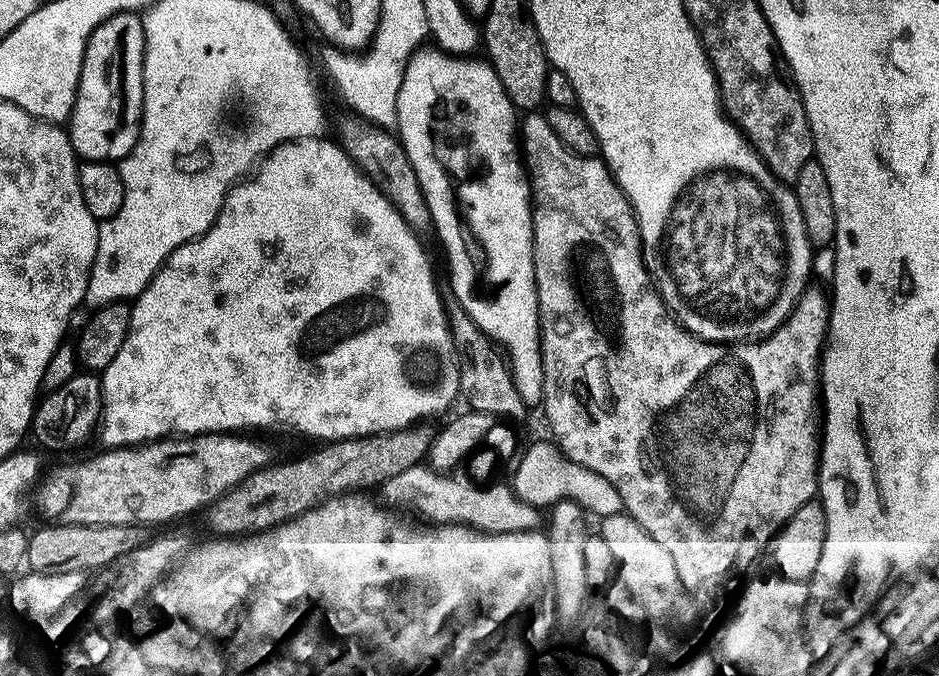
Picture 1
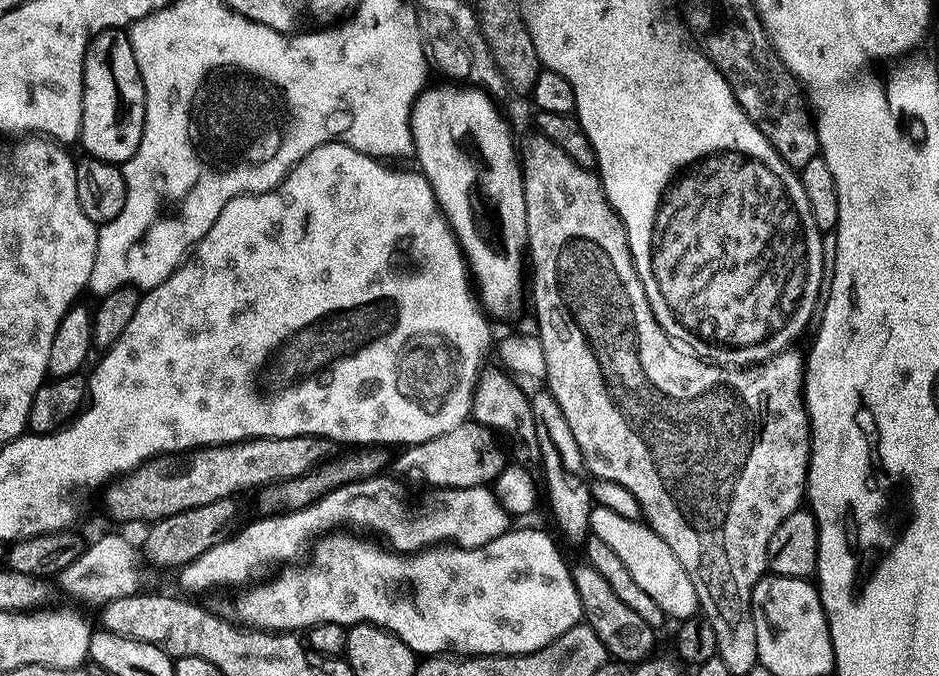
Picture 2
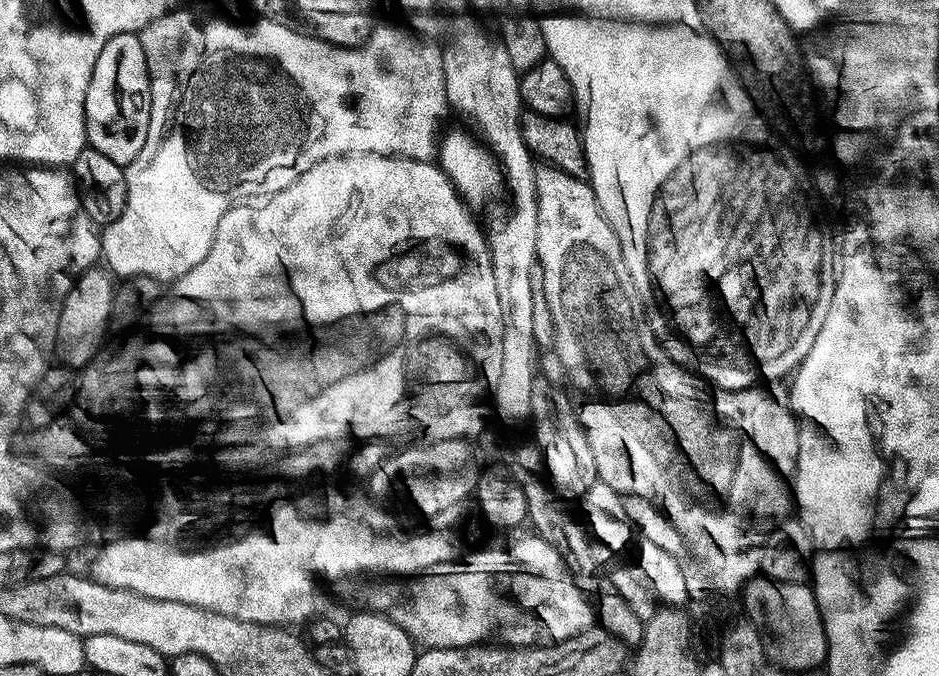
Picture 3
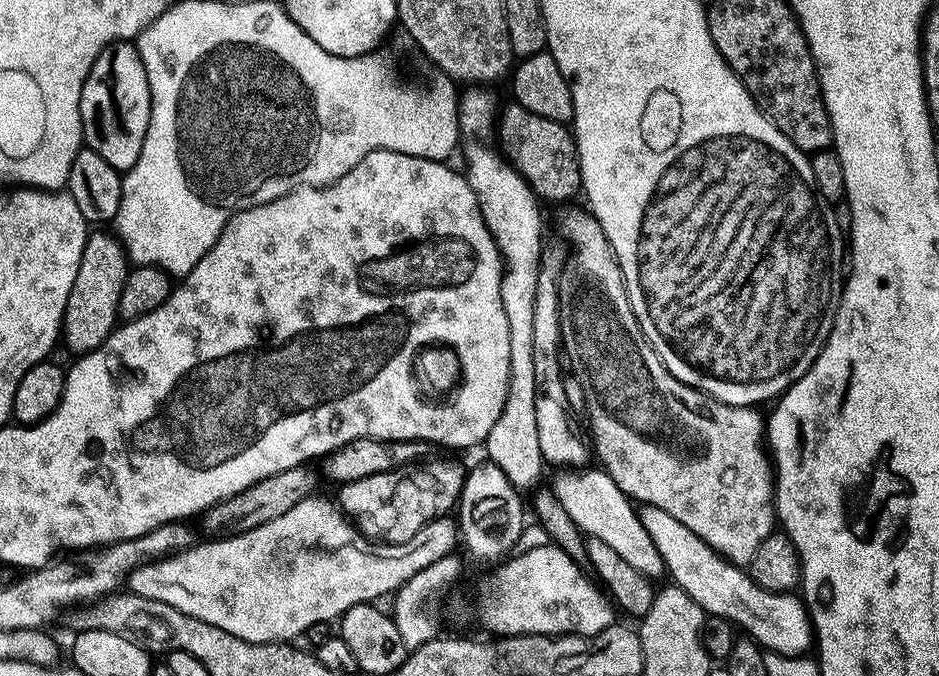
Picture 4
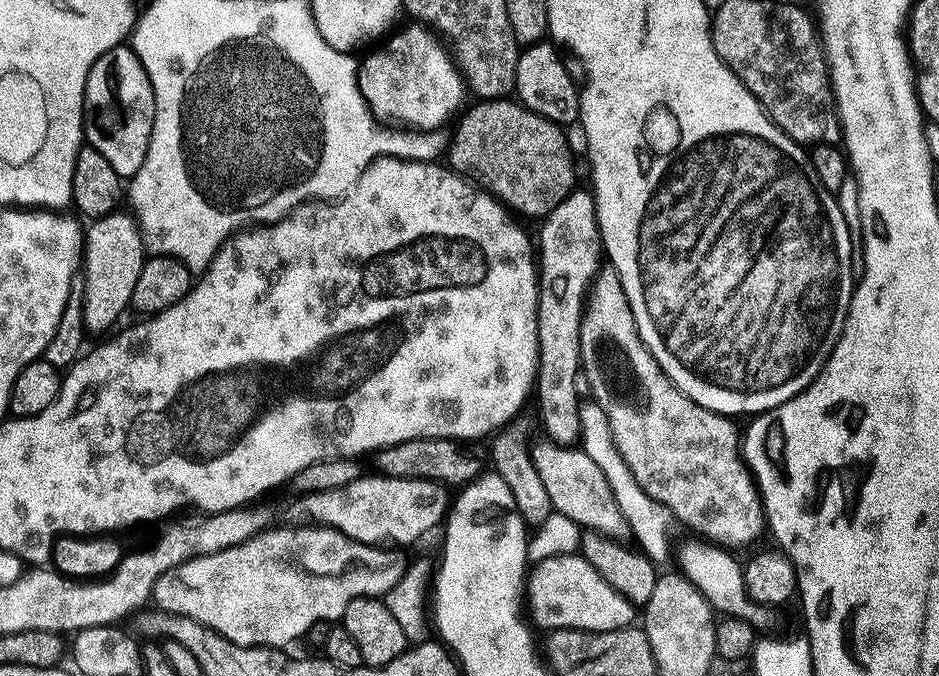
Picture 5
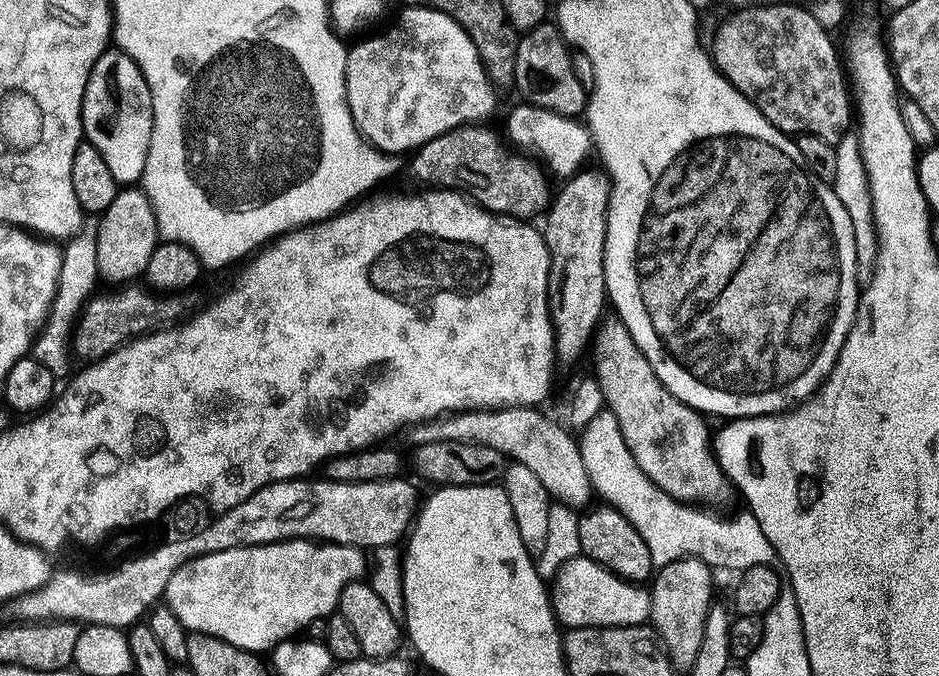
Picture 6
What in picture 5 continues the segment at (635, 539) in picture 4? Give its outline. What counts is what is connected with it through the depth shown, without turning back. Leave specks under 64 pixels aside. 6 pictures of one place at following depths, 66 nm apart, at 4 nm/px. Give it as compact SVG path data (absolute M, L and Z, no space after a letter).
M542 440L542 443L536 448L534 446L531 449L531 454L535 468L538 470L538 474L541 475L546 490L549 491L553 511L557 515L570 518L581 529L600 532L604 536L623 540L631 537L629 522L626 520L623 512L621 512L604 472L600 470L599 466L593 462L583 449L569 445L555 444L549 440Z

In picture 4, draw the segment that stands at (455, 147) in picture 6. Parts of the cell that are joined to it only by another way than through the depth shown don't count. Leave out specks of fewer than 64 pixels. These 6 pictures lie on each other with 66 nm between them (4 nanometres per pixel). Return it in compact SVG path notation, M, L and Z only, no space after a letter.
M518 103L509 104L498 116L498 140L500 136L499 147L512 167L522 173L541 201L556 204L576 195L579 197L584 179L575 135L563 124L550 122L550 118L538 118L538 114L530 114L530 110Z

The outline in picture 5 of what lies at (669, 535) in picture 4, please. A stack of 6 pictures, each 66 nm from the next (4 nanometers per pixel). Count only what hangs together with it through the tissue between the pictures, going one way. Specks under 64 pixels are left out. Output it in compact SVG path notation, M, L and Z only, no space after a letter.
M697 540L698 542L688 542L678 550L678 560L680 556L679 569L688 580L694 582L699 588L699 592L707 598L713 609L717 613L733 620L745 620L754 625L757 630L764 630L772 624L773 613L764 608L761 604L756 604L748 596L745 588L743 565L732 557L729 551L711 543Z

